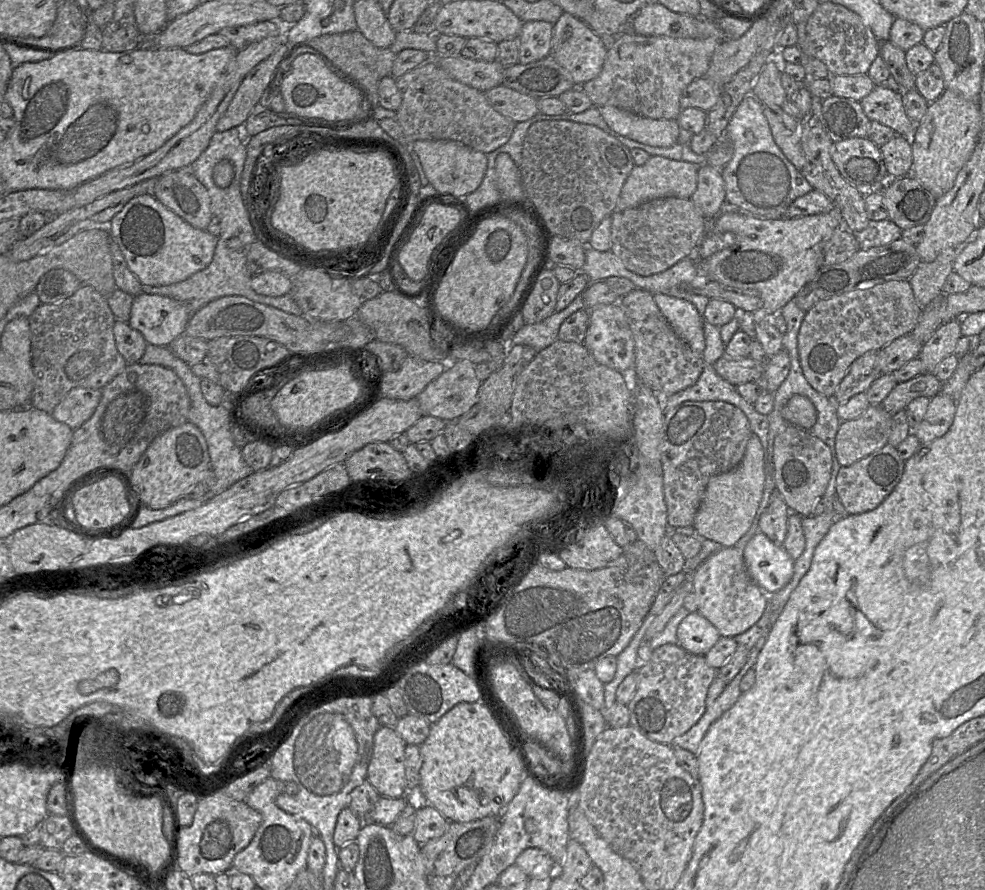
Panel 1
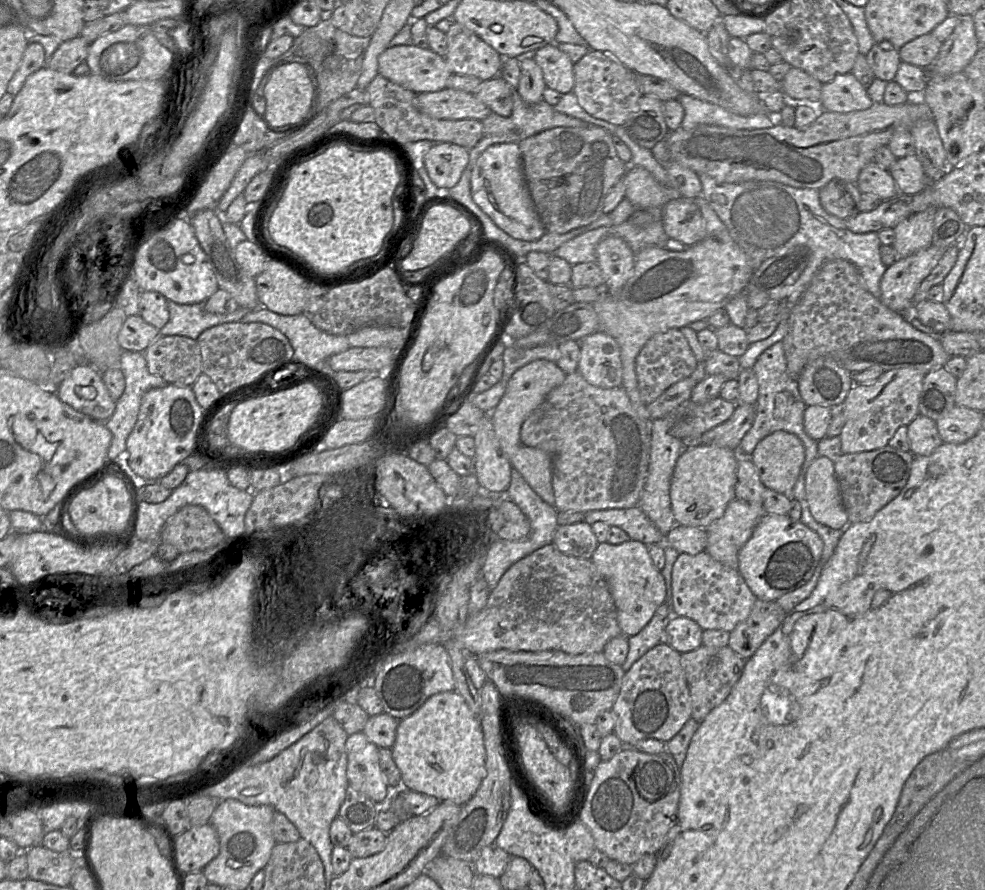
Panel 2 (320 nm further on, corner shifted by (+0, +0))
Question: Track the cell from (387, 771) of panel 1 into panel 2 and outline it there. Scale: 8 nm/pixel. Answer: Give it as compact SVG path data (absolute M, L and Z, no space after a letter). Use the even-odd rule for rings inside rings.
M363 732L348 736L347 778L349 784L379 805L385 805L393 791L385 782L379 761L379 747Z

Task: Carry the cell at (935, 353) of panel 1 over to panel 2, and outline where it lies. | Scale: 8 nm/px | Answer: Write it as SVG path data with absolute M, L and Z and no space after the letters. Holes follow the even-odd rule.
M911 368L891 369L872 383L853 384L844 402L839 407L845 415L845 424L839 435L843 454L871 451L888 444L896 430L909 425L919 414L919 398L925 374Z

